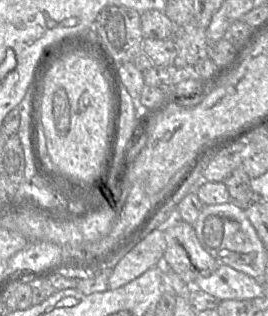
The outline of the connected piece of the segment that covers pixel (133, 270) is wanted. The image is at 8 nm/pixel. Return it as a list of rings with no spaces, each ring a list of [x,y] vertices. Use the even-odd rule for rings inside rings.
[[[162,229],[145,234],[124,251],[112,269],[108,288],[117,289],[134,280],[151,267],[162,265],[166,241]]]

